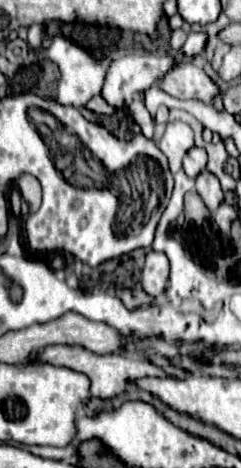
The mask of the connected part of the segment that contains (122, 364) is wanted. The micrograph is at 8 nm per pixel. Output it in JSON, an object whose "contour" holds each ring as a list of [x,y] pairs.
{"contour":[[[48,346],[48,348],[42,348],[36,356],[38,362],[46,362],[46,364],[52,364],[52,366],[66,366],[70,370],[76,370],[76,372],[82,372],[90,378],[90,392],[92,396],[96,398],[116,398],[118,394],[124,392],[124,388],[138,380],[138,378],[144,378],[144,376],[170,376],[164,368],[144,360],[144,358],[134,358],[134,356],[124,356],[124,354],[94,354],[94,352],[88,352],[86,348],[80,348],[80,346]]]}

